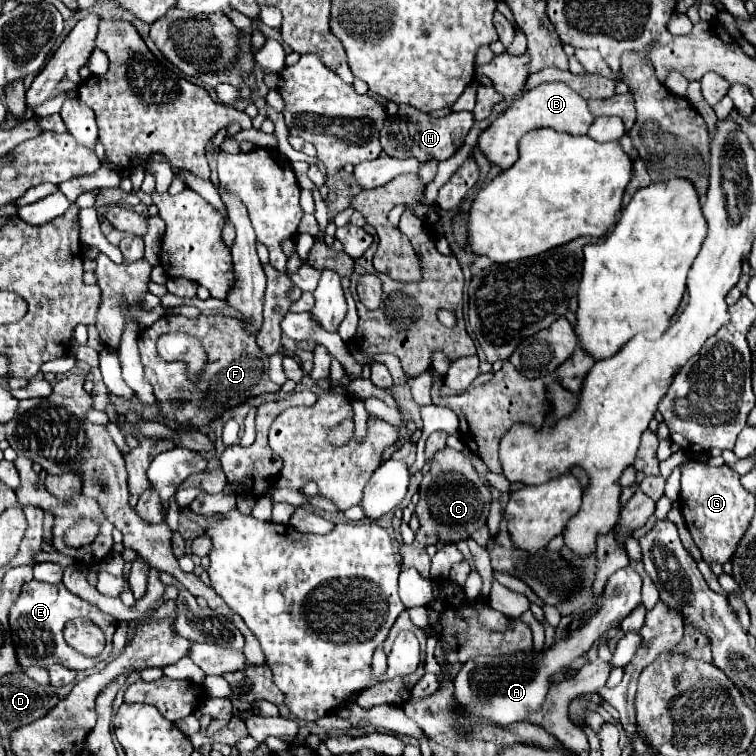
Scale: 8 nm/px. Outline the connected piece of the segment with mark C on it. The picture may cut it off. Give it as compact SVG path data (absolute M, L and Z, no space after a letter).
M445 447L439 451L433 459L431 471L425 473L419 489L419 505L417 515L421 521L421 529L417 531L417 537L413 545L401 545L401 563L405 567L415 567L423 577L429 577L429 563L431 557L425 551L425 545L441 543L441 541L461 541L469 537L473 531L477 531L481 525L485 525L491 493L485 487L483 479L477 475L477 471L471 467L469 459L463 457L459 451L453 451Z

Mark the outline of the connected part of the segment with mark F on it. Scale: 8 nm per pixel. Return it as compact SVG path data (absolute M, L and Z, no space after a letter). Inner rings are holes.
M163 315L151 327L139 333L139 353L145 369L145 379L153 385L153 395L159 405L159 413L163 419L175 421L179 427L193 423L193 429L207 429L217 421L225 411L245 403L251 397L259 397L265 393L281 391L281 385L273 383L267 375L269 357L263 355L263 349L257 345L257 333L249 333L245 329L243 319L225 317L225 315L201 315L199 319L187 319L183 315ZM171 331L193 333L199 339L207 353L207 365L199 379L189 377L189 367L183 361L167 363L157 355L155 343L157 337Z

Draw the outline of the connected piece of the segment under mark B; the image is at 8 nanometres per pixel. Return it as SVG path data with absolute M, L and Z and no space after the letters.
M541 83L535 89L525 91L519 99L515 99L513 105L479 135L479 147L493 165L509 169L519 159L519 141L527 131L539 127L553 127L557 131L585 135L593 121L595 115L589 111L587 99L575 93L567 83Z

